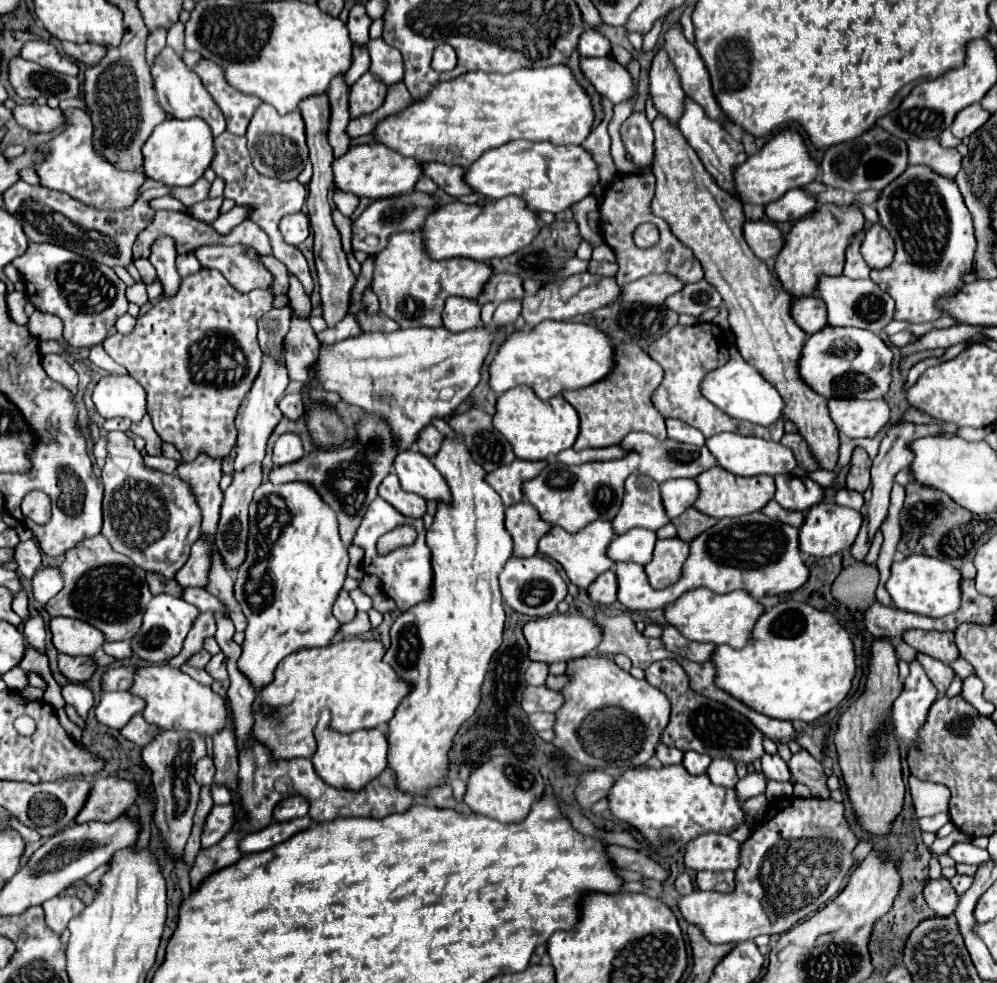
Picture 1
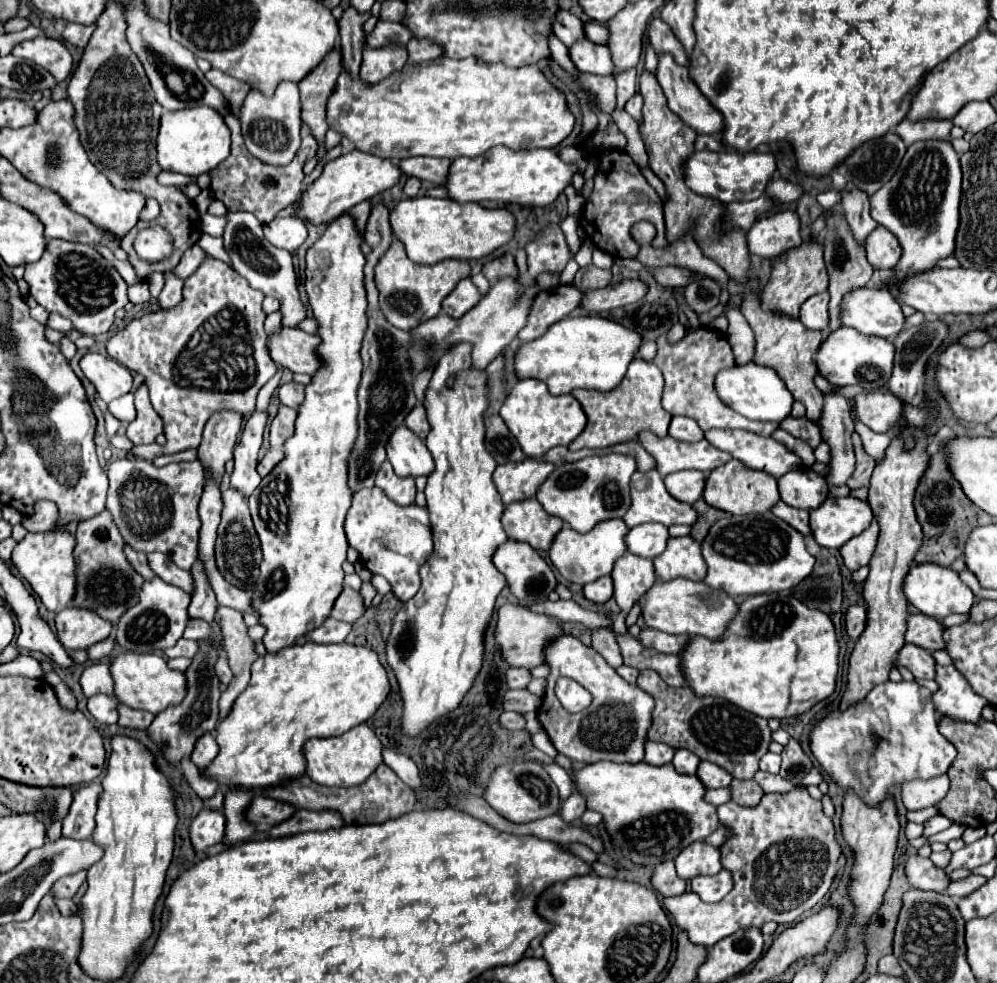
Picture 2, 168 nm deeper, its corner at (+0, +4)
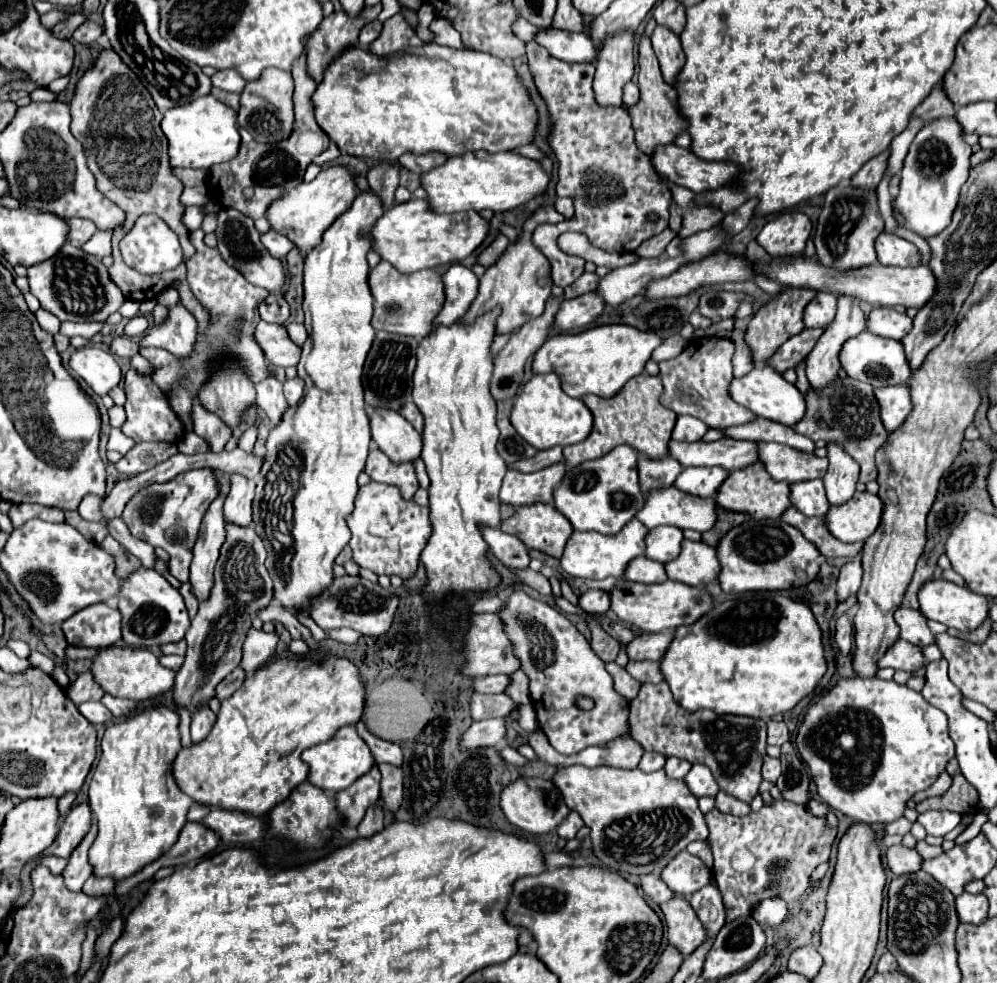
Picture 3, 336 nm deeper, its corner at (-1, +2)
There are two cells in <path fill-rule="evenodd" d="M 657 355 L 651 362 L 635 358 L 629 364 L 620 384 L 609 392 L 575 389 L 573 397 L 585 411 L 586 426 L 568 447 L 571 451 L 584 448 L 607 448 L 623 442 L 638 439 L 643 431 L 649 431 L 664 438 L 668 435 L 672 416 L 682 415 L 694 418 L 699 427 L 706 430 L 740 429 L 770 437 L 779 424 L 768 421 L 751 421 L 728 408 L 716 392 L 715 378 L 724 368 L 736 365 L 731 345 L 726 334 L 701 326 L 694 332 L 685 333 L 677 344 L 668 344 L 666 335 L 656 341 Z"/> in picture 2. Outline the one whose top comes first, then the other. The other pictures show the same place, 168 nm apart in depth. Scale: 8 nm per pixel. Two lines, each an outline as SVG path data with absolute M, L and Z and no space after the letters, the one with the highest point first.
M701 326L694 332L685 333L684 338L677 344L668 344L666 335L656 341L657 355L653 364L663 375L664 390L662 392L662 406L664 411L672 416L682 415L694 418L699 427L706 430L740 429L754 432L759 436L770 437L779 424L768 421L751 421L745 416L728 408L716 392L715 378L724 368L736 365L731 345L726 334L713 330L710 326Z
M636 357L629 364L625 377L614 390L598 392L575 389L575 391L571 391L570 394L581 403L587 423L583 432L568 447L571 451L581 450L581 448L607 448L636 440L643 431L649 431L659 438L664 438L668 435L672 415L663 409L663 390L664 379L659 368L653 364L653 361L646 362L644 359Z

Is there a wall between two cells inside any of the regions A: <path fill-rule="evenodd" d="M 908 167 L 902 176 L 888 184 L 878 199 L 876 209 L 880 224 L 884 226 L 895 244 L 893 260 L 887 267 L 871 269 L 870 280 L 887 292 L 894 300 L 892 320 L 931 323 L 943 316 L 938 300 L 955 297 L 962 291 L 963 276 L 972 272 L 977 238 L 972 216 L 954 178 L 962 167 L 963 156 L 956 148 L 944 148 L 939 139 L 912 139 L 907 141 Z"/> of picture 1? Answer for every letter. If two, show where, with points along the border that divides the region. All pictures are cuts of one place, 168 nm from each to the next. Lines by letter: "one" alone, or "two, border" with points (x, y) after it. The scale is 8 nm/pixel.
A: two, border (908, 165), (922, 164), (936, 174), (953, 180)

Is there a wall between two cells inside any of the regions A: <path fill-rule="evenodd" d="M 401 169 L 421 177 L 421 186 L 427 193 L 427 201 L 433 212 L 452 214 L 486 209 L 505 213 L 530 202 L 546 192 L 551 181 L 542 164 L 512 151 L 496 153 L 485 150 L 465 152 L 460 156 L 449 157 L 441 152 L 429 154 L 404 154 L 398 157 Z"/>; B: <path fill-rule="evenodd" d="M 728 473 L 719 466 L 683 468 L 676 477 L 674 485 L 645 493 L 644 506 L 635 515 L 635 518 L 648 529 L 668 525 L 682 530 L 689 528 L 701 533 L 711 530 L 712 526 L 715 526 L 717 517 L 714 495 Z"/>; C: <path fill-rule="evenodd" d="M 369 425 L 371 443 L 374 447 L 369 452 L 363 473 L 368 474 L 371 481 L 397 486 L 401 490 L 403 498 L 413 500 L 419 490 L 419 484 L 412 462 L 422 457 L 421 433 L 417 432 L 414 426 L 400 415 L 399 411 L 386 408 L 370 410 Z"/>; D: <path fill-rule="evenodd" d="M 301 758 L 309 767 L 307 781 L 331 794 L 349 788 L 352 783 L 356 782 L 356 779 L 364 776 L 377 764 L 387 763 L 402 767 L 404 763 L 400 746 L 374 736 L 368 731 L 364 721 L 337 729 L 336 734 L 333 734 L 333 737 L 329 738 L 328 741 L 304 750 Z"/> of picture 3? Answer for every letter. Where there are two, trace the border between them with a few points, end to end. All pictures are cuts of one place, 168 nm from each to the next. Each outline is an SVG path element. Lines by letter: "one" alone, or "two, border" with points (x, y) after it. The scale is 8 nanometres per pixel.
A: two, border (448, 156), (443, 164), (429, 169), (421, 177)
B: two, border (673, 486), (699, 497), (713, 497)
C: two, border (373, 447), (378, 448), (393, 462), (409, 461), (411, 463)
D: two, border (355, 725), (357, 733), (367, 745), (377, 763)

